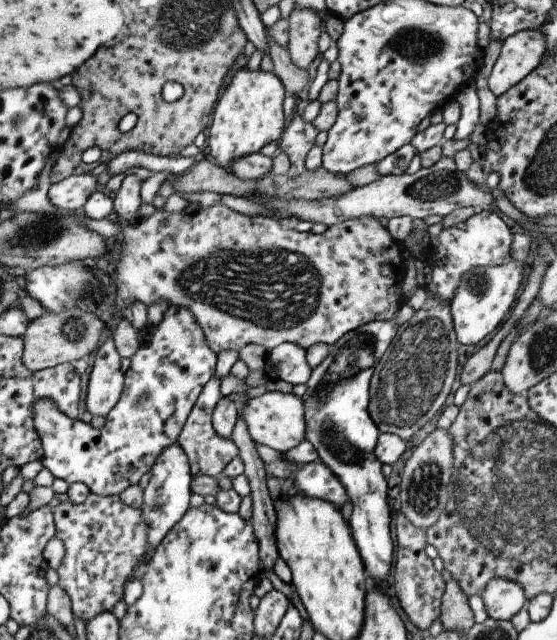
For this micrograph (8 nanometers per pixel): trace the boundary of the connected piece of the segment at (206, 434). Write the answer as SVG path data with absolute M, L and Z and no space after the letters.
M214 374L210 380L203 386L203 389L198 394L198 398L194 402L194 406L188 413L181 431L179 432L176 440L178 446L182 448L189 464L189 471L191 478L204 475L217 475L223 470L232 458L238 458L239 452L236 445L232 442L231 438L220 438L214 434L211 424L211 414L217 400L220 400L222 394L219 388L221 380L218 380Z

